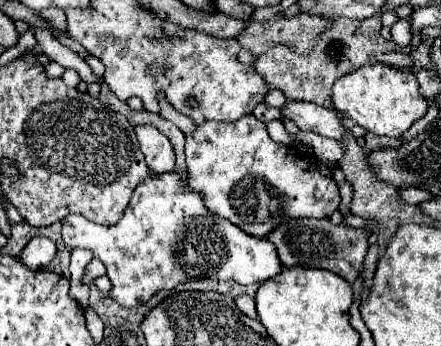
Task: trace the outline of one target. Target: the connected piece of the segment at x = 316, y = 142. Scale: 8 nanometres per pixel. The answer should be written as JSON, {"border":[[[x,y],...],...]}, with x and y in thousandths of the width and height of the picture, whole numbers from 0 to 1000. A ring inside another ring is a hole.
{"border":[[[683,379],[683,384],[687,384],[683,402],[710,425],[719,460],[760,471],[760,460],[773,454],[773,413],[769,408],[746,402],[746,396],[728,396],[728,390],[705,384],[705,379]]]}

